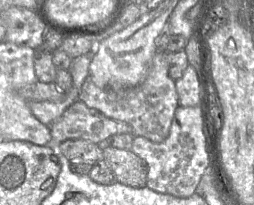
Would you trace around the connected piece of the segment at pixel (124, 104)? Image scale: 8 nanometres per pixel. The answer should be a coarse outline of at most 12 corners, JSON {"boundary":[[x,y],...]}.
{"boundary":[[166,53],[140,84],[102,89],[88,76],[78,99],[160,143],[180,106]]}

